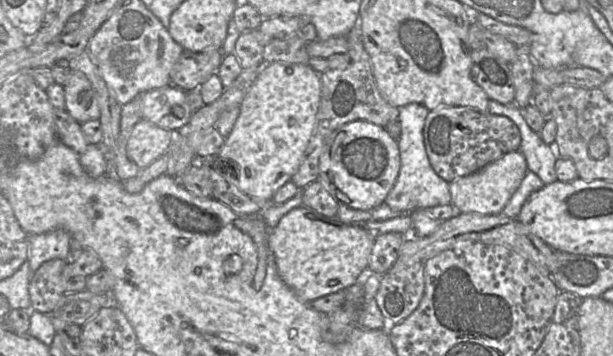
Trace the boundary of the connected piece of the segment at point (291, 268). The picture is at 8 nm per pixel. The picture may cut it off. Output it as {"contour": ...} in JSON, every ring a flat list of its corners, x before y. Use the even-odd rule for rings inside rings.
{"contour":[[301,206,289,211,270,230,268,246,281,279,301,300,310,303,362,281,368,272,375,235]]}

